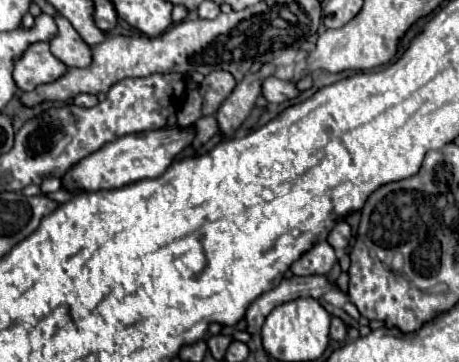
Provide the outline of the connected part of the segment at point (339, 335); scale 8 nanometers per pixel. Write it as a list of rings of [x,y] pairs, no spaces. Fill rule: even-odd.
[[[332,318],[332,326],[330,326],[330,338],[336,342],[344,342],[346,338],[346,326],[340,318]]]

